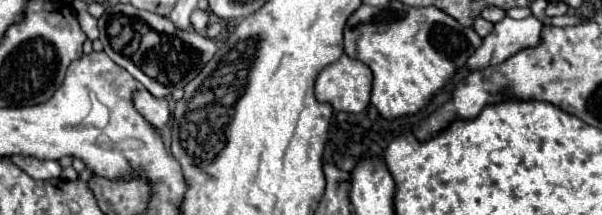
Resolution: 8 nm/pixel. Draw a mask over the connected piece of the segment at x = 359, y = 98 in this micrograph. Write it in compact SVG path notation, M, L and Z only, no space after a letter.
M341 55L337 63L325 67L315 83L315 95L331 103L335 111L361 113L369 105L373 85L371 69L359 59Z

